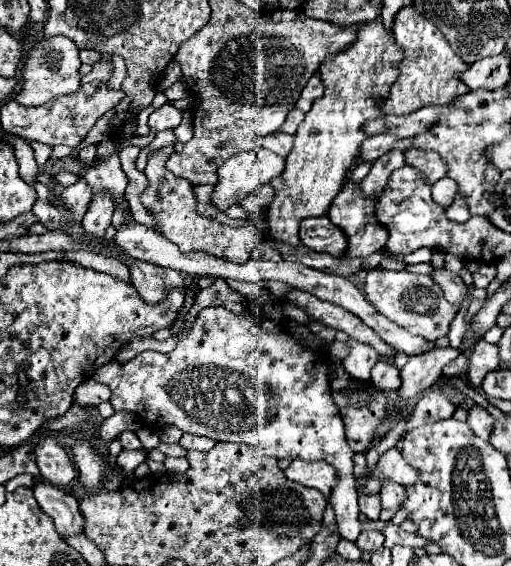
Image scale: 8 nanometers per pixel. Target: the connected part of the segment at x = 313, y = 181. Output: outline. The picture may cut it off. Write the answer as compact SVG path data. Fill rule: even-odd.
M378 18L360 28L360 34L352 46L348 46L344 52L338 52L326 58L326 62L320 66L320 74L326 86L324 96L318 98L312 110L306 114L306 120L300 124L300 130L294 134L294 148L286 158L284 172L278 178L274 178L270 184L274 188L274 198L272 198L272 204L268 206L268 238L270 240L290 244L290 246L300 246L302 242L298 236L298 228L300 228L302 218L328 214L332 198L340 192L348 170L358 160L360 144L366 140L366 134L362 130L364 122L370 118L380 118L382 114L382 104L390 92L390 86L400 74L394 68L394 64L400 60L402 60L402 52L396 46L394 36L384 30L382 20Z

